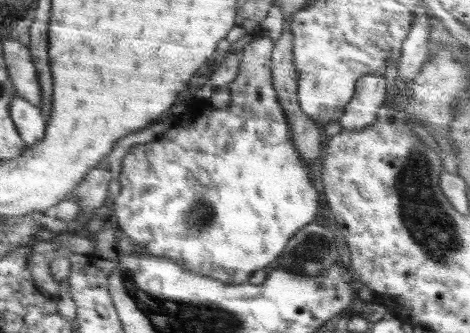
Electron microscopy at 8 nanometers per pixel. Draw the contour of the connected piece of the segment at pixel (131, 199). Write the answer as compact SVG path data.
M261 30L253 31L251 34L253 34L253 40L239 52L241 56L239 71L237 77L229 85L230 105L223 107L223 109L206 107L203 110L192 110L183 114L181 120L159 139L133 146L123 159L122 171L117 179L121 184L121 193L117 197L111 198L111 209L115 211L117 225L129 239L133 239L132 241L143 247L145 253L169 259L197 272L197 274L203 274L203 276L209 276L227 284L243 283L258 269L269 270L273 267L275 263L271 263L271 261L275 261L279 257L279 253L283 251L283 247L287 245L289 239L295 235L295 231L315 221L315 215L319 211L319 193L309 176L307 164L304 163L302 156L296 151L294 142L290 139L290 126L281 104L277 102L277 92L272 86L274 43L271 37L265 35Z

